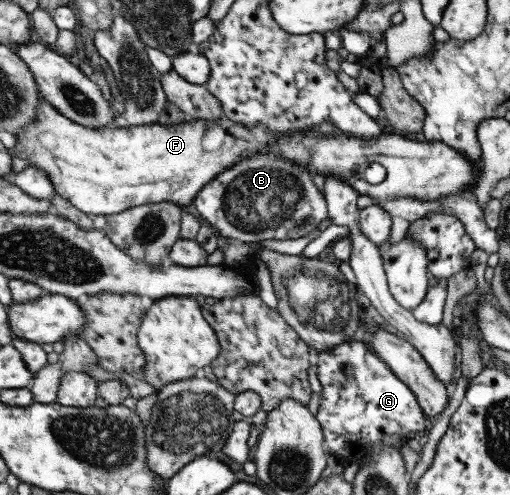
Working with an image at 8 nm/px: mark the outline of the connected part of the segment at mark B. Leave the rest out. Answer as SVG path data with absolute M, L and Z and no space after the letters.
M260 153L236 161L236 165L212 177L196 193L193 203L198 215L217 235L242 243L298 239L327 217L323 191L316 189L309 169L292 165L276 157L276 153Z

